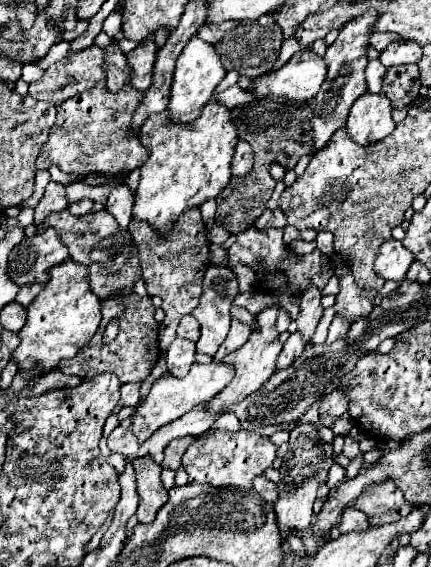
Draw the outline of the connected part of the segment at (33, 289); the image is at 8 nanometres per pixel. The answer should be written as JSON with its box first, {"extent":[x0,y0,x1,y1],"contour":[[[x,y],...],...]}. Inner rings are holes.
{"extent":[17,284,43,306],"contour":[[[31,284],[31,286],[23,286],[21,290],[19,290],[19,294],[17,294],[17,302],[21,304],[21,306],[29,306],[33,300],[35,300],[35,296],[39,294],[43,290],[43,286],[41,284]]]}

